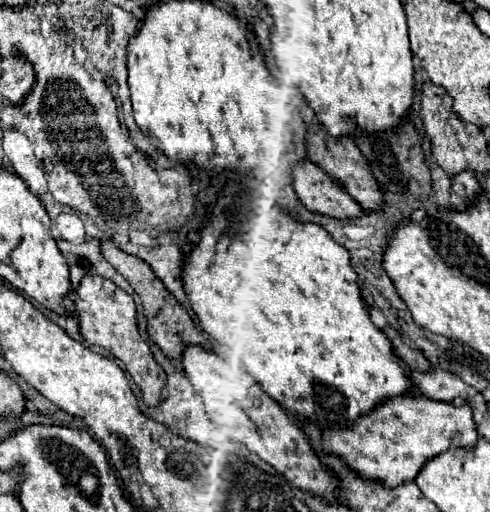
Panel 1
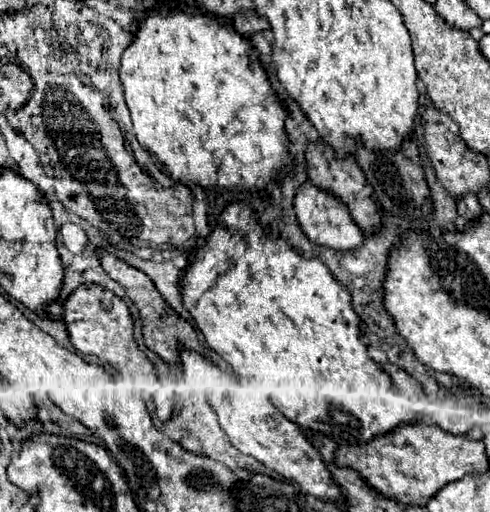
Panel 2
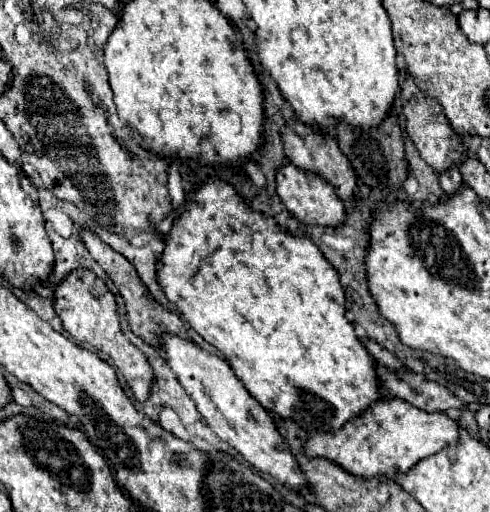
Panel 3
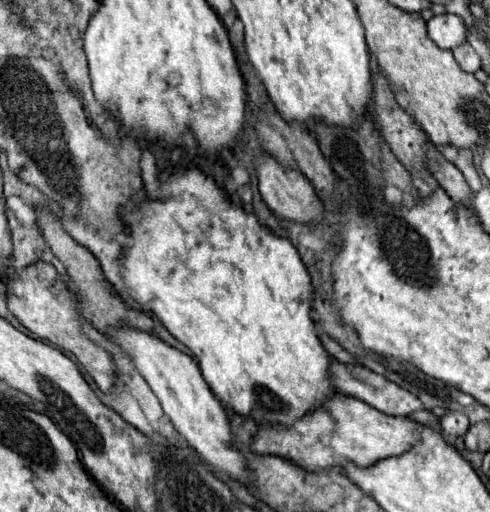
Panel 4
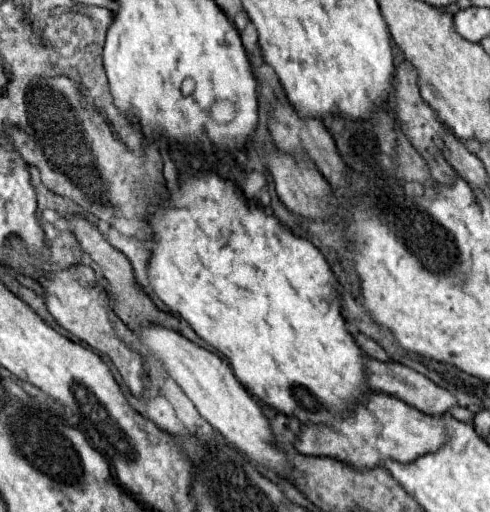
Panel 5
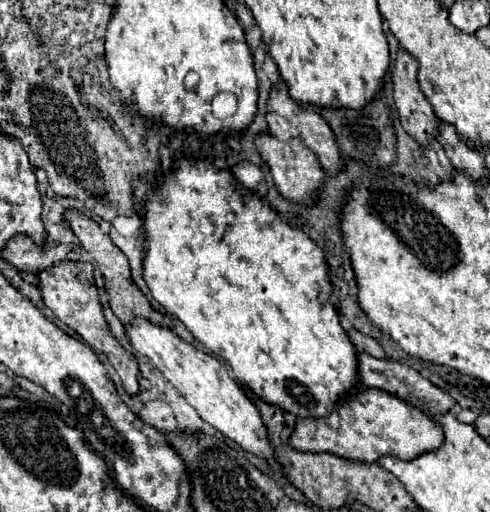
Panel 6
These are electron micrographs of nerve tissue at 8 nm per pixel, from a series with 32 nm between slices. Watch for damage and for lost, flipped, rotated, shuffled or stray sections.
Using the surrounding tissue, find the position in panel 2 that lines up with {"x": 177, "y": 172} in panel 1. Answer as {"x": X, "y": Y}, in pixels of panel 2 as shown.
{"x": 182, "y": 198}

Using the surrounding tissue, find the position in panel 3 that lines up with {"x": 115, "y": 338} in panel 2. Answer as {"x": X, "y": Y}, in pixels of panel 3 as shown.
{"x": 107, "y": 327}

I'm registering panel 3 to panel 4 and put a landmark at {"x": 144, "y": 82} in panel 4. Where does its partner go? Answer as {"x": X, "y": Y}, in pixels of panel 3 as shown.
{"x": 160, "y": 92}

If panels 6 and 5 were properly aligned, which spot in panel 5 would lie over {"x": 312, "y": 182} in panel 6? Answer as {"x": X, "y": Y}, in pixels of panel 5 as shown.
{"x": 313, "y": 190}

